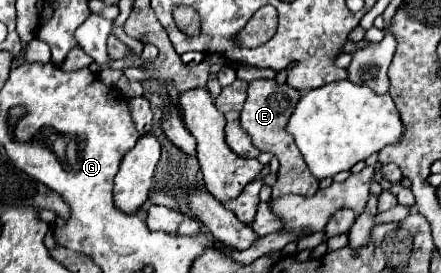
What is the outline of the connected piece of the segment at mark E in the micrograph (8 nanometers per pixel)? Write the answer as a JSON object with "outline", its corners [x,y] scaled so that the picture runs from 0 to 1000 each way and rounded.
{"outline":[[[587,289],[565,304],[560,333],[560,370],[546,407],[546,465],[569,495],[574,531],[592,553],[615,553],[628,568],[637,612],[628,634],[628,670],[619,678],[619,722],[646,714],[646,707],[669,707],[687,722],[705,722],[723,692],[723,663],[710,656],[705,626],[692,612],[687,619],[687,575],[678,546],[664,524],[664,502],[651,495],[646,451],[655,436],[655,407],[664,407],[664,377],[678,363],[678,333],[660,326],[655,311],[633,311],[624,289]]]}

